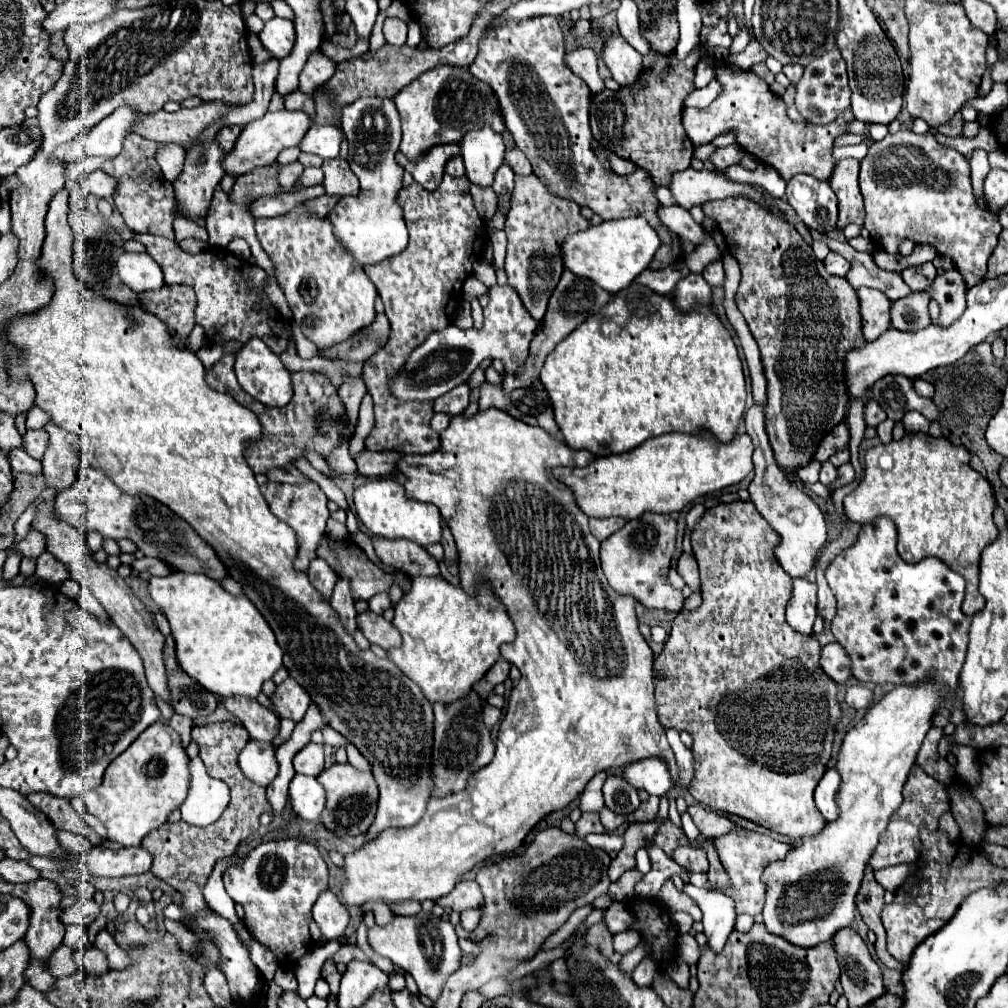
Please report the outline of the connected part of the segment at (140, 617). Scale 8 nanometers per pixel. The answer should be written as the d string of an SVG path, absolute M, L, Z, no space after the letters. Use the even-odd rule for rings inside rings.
M46 502L38 508L38 516L32 522L32 526L36 526L40 532L44 532L48 536L48 552L52 552L60 562L64 562L72 574L72 578L78 584L88 586L88 590L98 598L98 602L104 606L104 610L110 614L110 618L116 622L116 626L130 638L130 642L134 644L134 648L140 652L142 660L144 660L144 668L146 668L146 678L148 678L148 686L152 688L152 692L156 696L160 696L166 704L170 702L170 694L168 694L168 682L166 682L166 674L164 674L164 658L162 658L162 650L164 650L164 636L162 632L154 626L152 622L152 612L134 596L134 592L128 588L128 584L124 582L124 578L108 568L106 564L100 564L92 558L92 552L86 546L86 538L74 530L72 526L58 522L52 518L52 502Z

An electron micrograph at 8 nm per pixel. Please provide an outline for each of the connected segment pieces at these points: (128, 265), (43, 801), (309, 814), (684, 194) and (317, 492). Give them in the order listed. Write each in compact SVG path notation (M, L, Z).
M124 252L118 258L116 268L118 268L120 280L128 288L132 288L136 294L140 294L144 290L158 290L164 286L160 266L146 252L142 252L142 254Z
M30 794L28 800L52 820L54 828L86 836L94 846L102 844L102 838L78 816L78 812L72 808L72 804L66 798L52 798L52 794Z
M296 774L290 782L290 802L300 818L320 824L320 814L324 812L326 802L326 790L314 776Z
M688 168L688 170L676 172L670 182L670 192L672 192L674 200L678 202L678 206L682 206L686 210L696 204L704 204L708 200L722 200L722 198L740 194L740 196L748 196L748 198L760 202L762 206L768 206L776 216L784 218L780 210L766 204L764 198L758 192L754 192L748 184L730 182L722 174L716 174L716 172L712 174L712 170L698 172L694 168Z
M266 484L262 486L262 494L266 496L268 504L270 504L270 510L276 518L280 518L282 522L286 522L298 536L298 558L296 558L296 570L306 570L310 560L316 558L316 550L318 550L318 544L324 536L324 530L326 530L326 520L330 516L328 508L326 508L326 502L328 498L324 496L324 492L320 490L318 484Z

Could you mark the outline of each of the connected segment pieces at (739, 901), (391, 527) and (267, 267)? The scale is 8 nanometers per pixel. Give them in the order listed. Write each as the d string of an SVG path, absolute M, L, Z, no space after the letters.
M756 832L720 836L720 838L714 838L714 846L716 846L716 850L720 854L720 862L724 864L726 872L730 876L730 882L732 882L732 888L730 890L724 890L724 894L728 894L728 896L732 896L736 900L736 912L738 914L756 916L758 912L762 912L762 906L764 906L766 886L760 880L764 868L770 862L782 860L790 852L792 846L790 844L782 844L778 840L772 840L770 836L756 834Z
M392 478L372 480L356 488L354 506L360 522L368 528L368 532L384 538L406 538L420 546L440 542L440 510L434 504L418 502L406 496L406 490L400 482Z
M218 186L214 192L214 206L208 214L206 220L206 230L208 230L208 244L210 246L218 246L218 248L226 248L228 242L236 236L244 238L250 248L252 248L252 256L258 260L258 266L268 274L268 276L276 276L276 270L272 268L272 262L268 258L268 254L264 254L256 232L254 232L254 218L248 206L240 206L240 204L232 204L228 200L228 194Z

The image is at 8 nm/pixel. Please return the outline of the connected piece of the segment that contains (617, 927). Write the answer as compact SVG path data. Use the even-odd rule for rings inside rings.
M614 902L608 908L604 920L606 920L606 926L608 926L608 930L612 934L626 932L626 930L630 930L634 926L634 914L632 914L632 910L626 904L622 904L622 902Z

